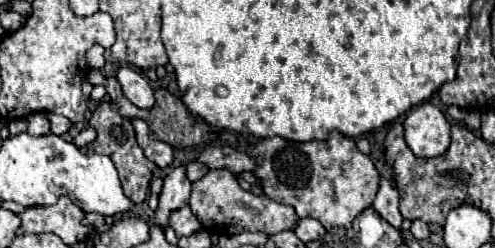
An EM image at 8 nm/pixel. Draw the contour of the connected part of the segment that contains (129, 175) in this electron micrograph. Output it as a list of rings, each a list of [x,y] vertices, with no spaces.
[[[101,101],[99,107],[95,109],[95,113],[91,115],[89,125],[97,129],[97,139],[85,147],[87,153],[93,153],[95,151],[95,153],[101,153],[101,155],[111,157],[113,163],[115,163],[115,169],[119,171],[119,179],[121,179],[121,185],[123,185],[125,195],[133,203],[143,203],[147,199],[147,195],[149,195],[149,181],[153,177],[153,169],[149,169],[151,163],[147,161],[147,157],[143,155],[141,147],[137,145],[135,129],[133,129],[131,121],[119,115],[117,105],[107,103],[107,101]]]

